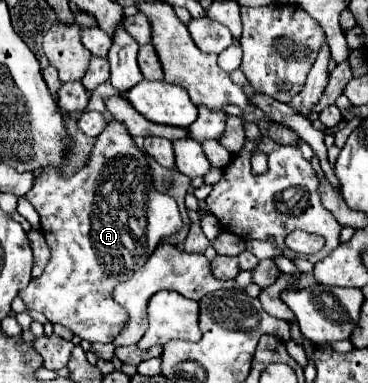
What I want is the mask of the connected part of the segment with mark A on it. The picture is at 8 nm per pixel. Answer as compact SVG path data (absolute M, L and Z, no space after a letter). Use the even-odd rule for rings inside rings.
M115 119L109 121L99 135L87 167L71 177L63 177L57 169L47 169L33 179L31 191L25 199L39 213L43 237L51 251L51 259L39 279L33 279L27 289L19 293L27 309L43 313L51 323L61 323L73 335L89 343L111 343L127 325L127 311L113 301L113 289L133 277L137 269L145 265L155 247L169 235L183 227L179 207L175 199L163 195L151 187L151 175L147 171L147 157L135 145L127 129Z

